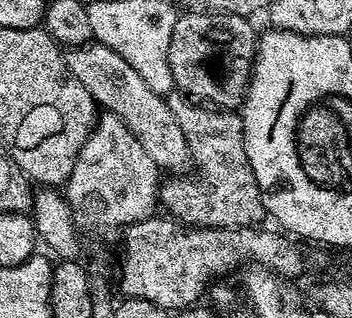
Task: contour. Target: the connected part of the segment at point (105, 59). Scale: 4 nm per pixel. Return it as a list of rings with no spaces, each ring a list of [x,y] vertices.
[[[91,40],[68,49],[65,57],[69,72],[73,72],[73,76],[85,84],[85,92],[93,96],[96,107],[120,118],[125,128],[133,132],[133,136],[136,136],[142,148],[162,171],[179,176],[192,167],[188,141],[166,99],[153,92],[136,70],[129,68],[129,64],[125,64],[125,60],[113,52],[113,48],[105,48],[101,43]]]

